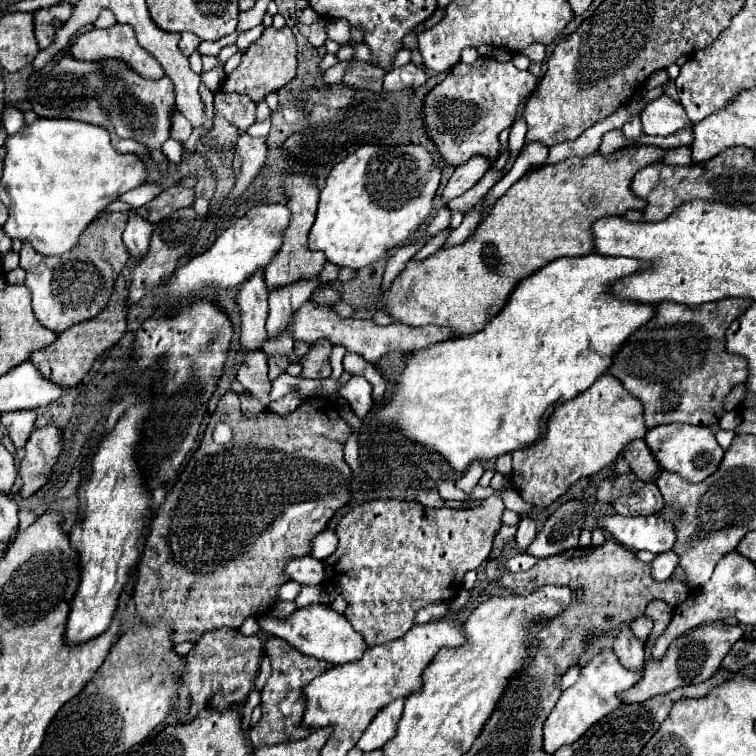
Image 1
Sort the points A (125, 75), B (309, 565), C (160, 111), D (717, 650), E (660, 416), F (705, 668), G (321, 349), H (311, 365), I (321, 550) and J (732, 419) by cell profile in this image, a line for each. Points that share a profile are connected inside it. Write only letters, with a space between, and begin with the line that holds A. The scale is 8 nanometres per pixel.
A C
B
D F
E
G H
I
J

